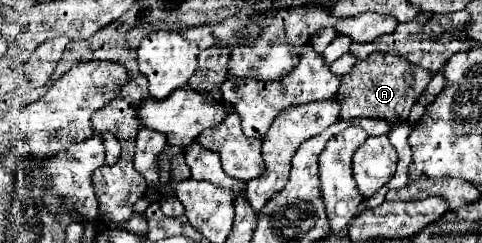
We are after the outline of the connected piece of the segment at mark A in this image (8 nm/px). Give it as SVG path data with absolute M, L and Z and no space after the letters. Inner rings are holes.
M374 52L366 60L358 60L354 68L342 76L342 84L338 90L338 102L342 104L340 118L358 118L358 116L368 116L368 118L382 118L390 120L392 128L399 126L408 120L412 104L418 102L426 86L430 84L434 74L430 70L420 68L404 58L384 54L384 52ZM404 74L412 74L412 84L406 82Z

